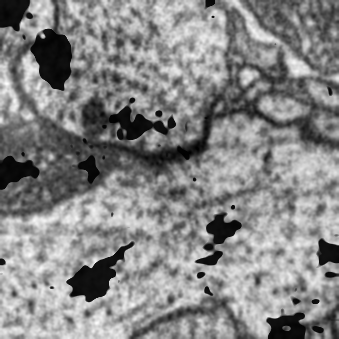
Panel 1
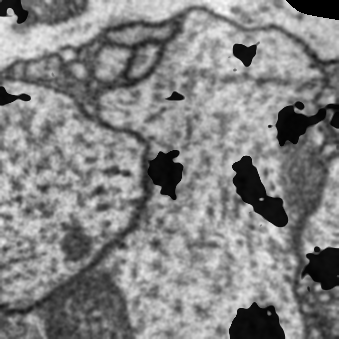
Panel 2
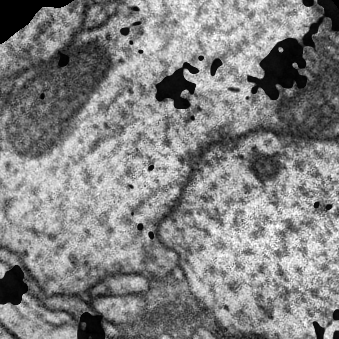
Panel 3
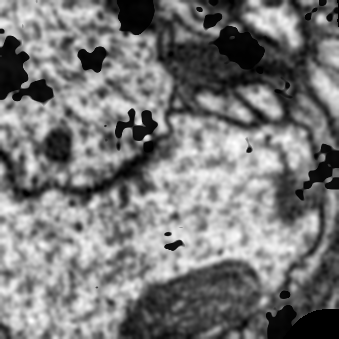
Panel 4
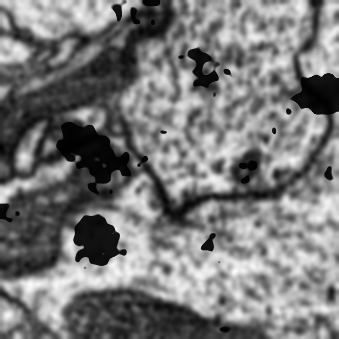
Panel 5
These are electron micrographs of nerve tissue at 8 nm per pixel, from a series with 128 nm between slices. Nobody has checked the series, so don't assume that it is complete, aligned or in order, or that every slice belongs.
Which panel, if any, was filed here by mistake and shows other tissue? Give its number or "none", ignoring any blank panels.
none

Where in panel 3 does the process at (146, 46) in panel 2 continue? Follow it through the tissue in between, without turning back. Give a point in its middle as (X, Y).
(133, 284)

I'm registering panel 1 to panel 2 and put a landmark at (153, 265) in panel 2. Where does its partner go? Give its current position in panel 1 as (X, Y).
(97, 209)

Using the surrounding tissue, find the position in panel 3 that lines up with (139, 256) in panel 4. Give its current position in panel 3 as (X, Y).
(137, 109)

